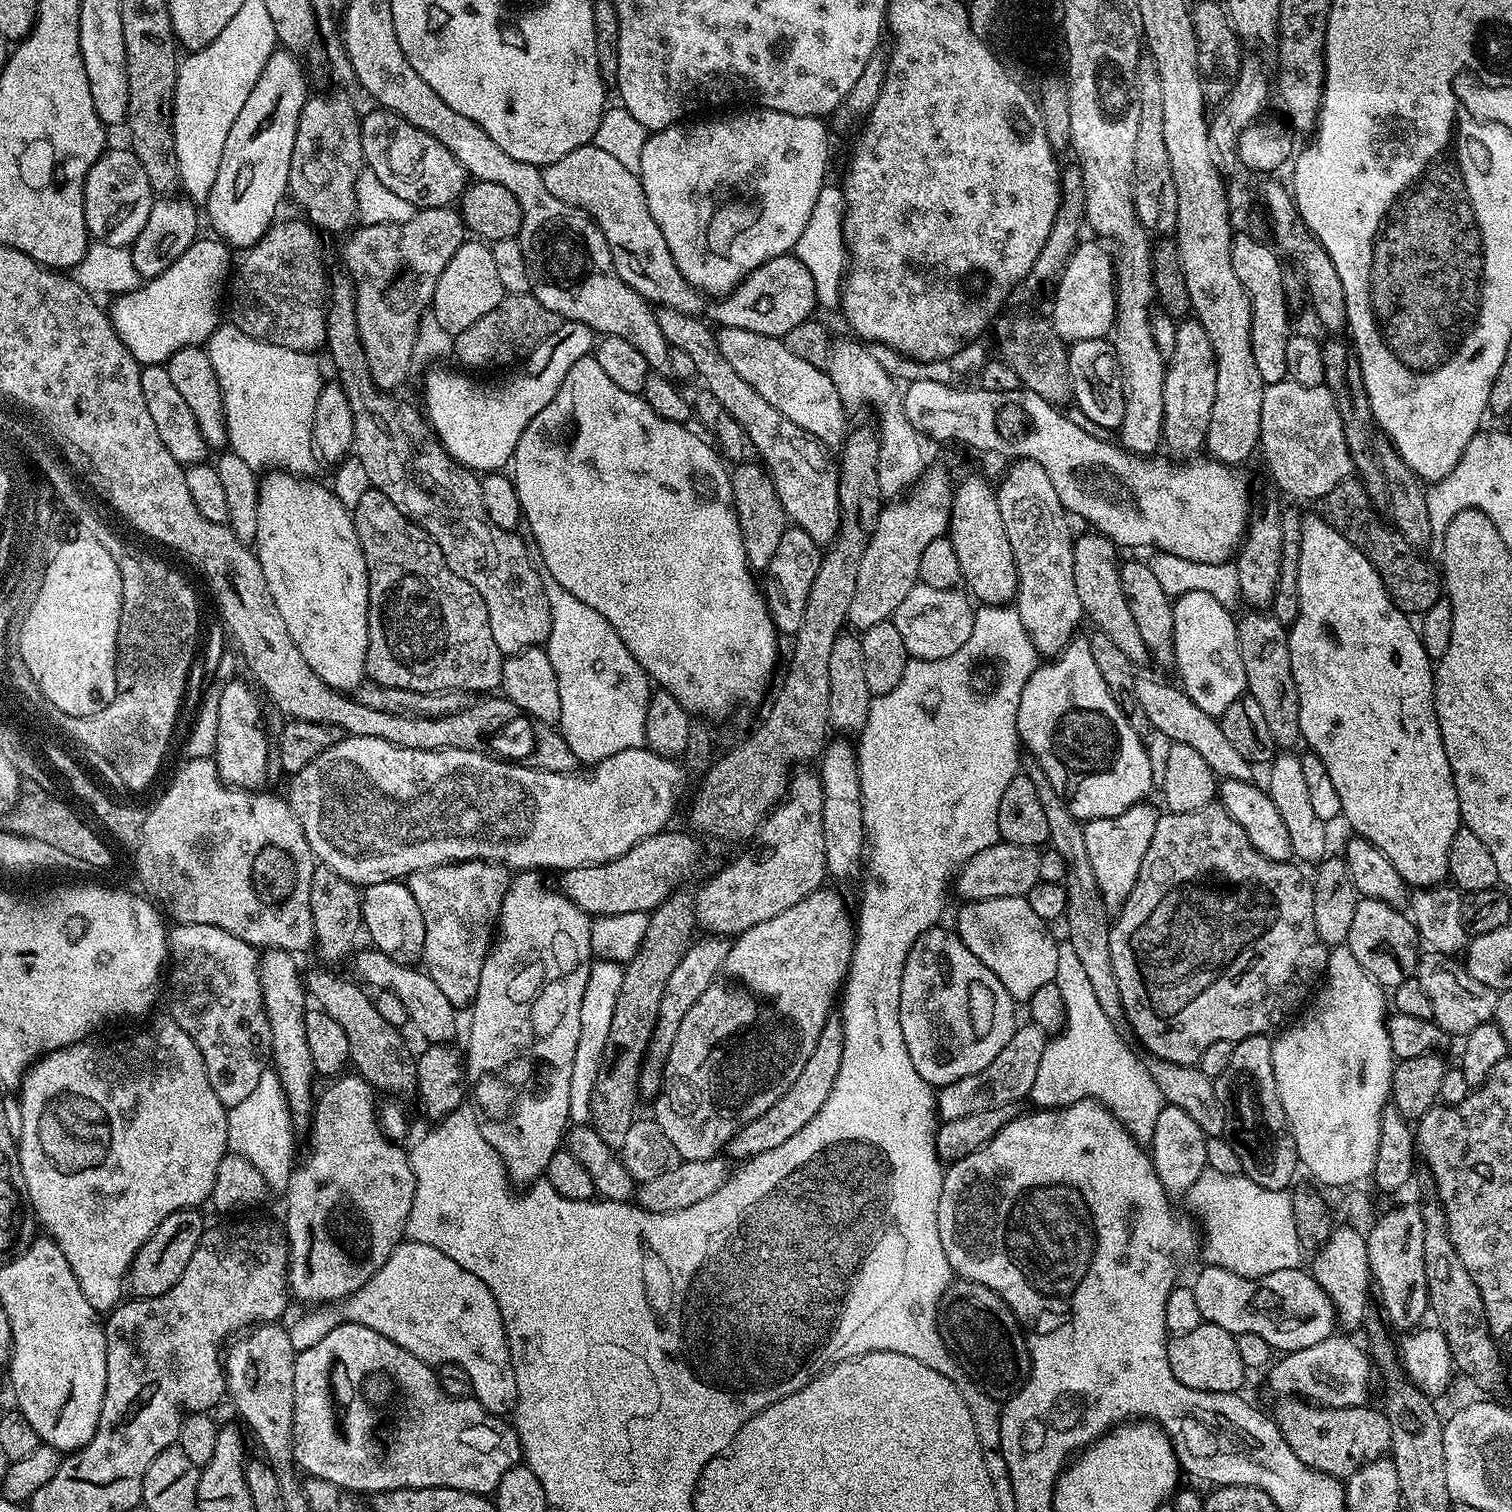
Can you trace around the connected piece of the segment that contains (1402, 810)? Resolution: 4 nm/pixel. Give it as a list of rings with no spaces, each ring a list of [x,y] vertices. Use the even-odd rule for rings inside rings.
[[[1319,514],[1305,515],[1302,519],[1302,554],[1298,558],[1298,602],[1300,617],[1288,628],[1288,645],[1290,646],[1290,670],[1294,674],[1294,686],[1298,690],[1298,726],[1303,743],[1326,766],[1326,774],[1330,774],[1334,791],[1342,802],[1340,815],[1343,823],[1353,828],[1359,839],[1370,842],[1390,858],[1394,870],[1402,874],[1402,878],[1413,889],[1434,888],[1443,885],[1449,879],[1448,859],[1450,858],[1450,842],[1454,842],[1454,834],[1462,827],[1458,794],[1454,786],[1454,774],[1450,770],[1450,762],[1446,758],[1446,750],[1442,746],[1442,734],[1436,717],[1436,695],[1434,694],[1434,662],[1426,654],[1420,641],[1417,625],[1412,624],[1409,617],[1390,598],[1382,578],[1376,568],[1349,542],[1332,524],[1326,523]]]

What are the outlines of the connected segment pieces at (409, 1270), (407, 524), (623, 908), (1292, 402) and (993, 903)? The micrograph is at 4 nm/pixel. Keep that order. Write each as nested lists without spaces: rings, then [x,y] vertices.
[[[405,1239],[390,1254],[390,1258],[386,1258],[382,1270],[378,1270],[378,1274],[374,1274],[374,1278],[370,1278],[366,1286],[349,1296],[339,1307],[316,1306],[305,1312],[308,1313],[298,1317],[287,1329],[295,1353],[310,1350],[314,1342],[322,1342],[322,1338],[326,1338],[330,1330],[339,1326],[343,1317],[347,1323],[370,1326],[370,1330],[378,1330],[378,1334],[390,1338],[390,1342],[422,1358],[422,1362],[433,1366],[453,1364],[454,1367],[461,1368],[468,1375],[468,1384],[472,1387],[471,1395],[482,1407],[490,1410],[490,1414],[508,1418],[516,1411],[518,1382],[514,1378],[512,1355],[498,1302],[494,1294],[490,1294],[490,1286],[486,1286],[482,1278],[470,1274],[470,1270],[462,1270],[458,1262],[446,1258],[446,1254],[442,1254],[442,1250],[434,1250],[434,1246]]]
[[[368,488],[366,494],[362,494],[361,501],[356,508],[351,509],[354,530],[358,534],[358,542],[362,546],[362,554],[366,558],[366,570],[368,571],[368,649],[366,650],[366,662],[364,671],[367,679],[378,682],[382,686],[398,686],[402,690],[418,690],[419,692],[466,692],[469,694],[488,694],[499,689],[502,678],[502,666],[505,662],[504,653],[494,646],[494,634],[490,634],[490,618],[486,614],[486,602],[482,602],[482,594],[466,582],[466,578],[458,578],[454,570],[446,562],[442,550],[438,550],[438,542],[422,530],[386,494],[382,494],[376,488]]]
[[[665,830],[648,836],[642,842],[638,842],[626,854],[618,858],[606,861],[605,864],[591,864],[585,868],[570,868],[559,873],[559,891],[579,906],[589,917],[613,916],[614,914],[630,914],[631,912],[646,912],[651,914],[655,908],[673,892],[681,887],[683,880],[692,876],[692,871],[700,864],[701,841],[695,835],[684,832],[672,832]]]
[[[1293,380],[1265,385],[1262,398],[1262,426],[1260,427],[1260,452],[1277,484],[1286,494],[1296,498],[1319,500],[1347,480],[1353,473],[1349,447],[1336,400],[1324,385],[1302,386]]]
[[[1022,896],[969,900],[959,905],[954,931],[960,941],[1006,986],[1013,1001],[1027,1002],[1039,988],[1053,983],[1058,970],[1058,940],[1052,937],[1049,925]]]

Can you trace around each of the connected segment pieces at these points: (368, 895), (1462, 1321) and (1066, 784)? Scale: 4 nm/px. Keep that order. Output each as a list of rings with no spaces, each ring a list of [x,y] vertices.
[[[387,880],[367,885],[360,901],[362,928],[370,939],[371,947],[382,954],[394,958],[394,962],[415,965],[424,955],[426,942],[426,922],[422,922],[422,910],[414,902],[407,883],[400,880]]]
[[[1438,1202],[1425,1203],[1422,1207],[1422,1222],[1426,1224],[1424,1261],[1426,1262],[1426,1282],[1428,1283],[1428,1303],[1431,1315],[1436,1315],[1435,1323],[1444,1333],[1448,1348],[1452,1351],[1452,1362],[1476,1384],[1484,1388],[1496,1388],[1504,1380],[1504,1360],[1500,1357],[1497,1337],[1492,1335],[1486,1322],[1486,1306],[1482,1306],[1482,1294],[1470,1278],[1470,1270],[1462,1266],[1454,1242],[1450,1242],[1448,1223],[1444,1208]]]
[[[1077,635],[1058,655],[1051,657],[1047,662],[1041,663],[1030,674],[1030,678],[1022,690],[1022,698],[1018,702],[1016,735],[1019,736],[1021,745],[1026,749],[1027,755],[1029,752],[1032,755],[1029,757],[1039,764],[1041,770],[1044,771],[1052,789],[1064,797],[1064,805],[1068,807],[1070,814],[1074,814],[1077,820],[1081,822],[1097,820],[1098,818],[1114,818],[1118,814],[1130,810],[1130,806],[1147,801],[1149,799],[1148,791],[1153,791],[1154,787],[1150,776],[1150,761],[1147,758],[1147,750],[1144,746],[1141,733],[1136,732],[1130,726],[1130,722],[1124,717],[1122,710],[1118,710],[1114,698],[1110,698],[1110,690],[1106,690],[1106,681],[1103,680],[1102,674],[1098,670],[1098,665],[1094,663],[1094,654],[1090,654],[1090,642],[1087,635]]]

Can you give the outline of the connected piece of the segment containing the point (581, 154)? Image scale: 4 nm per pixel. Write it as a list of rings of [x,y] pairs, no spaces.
[[[594,143],[570,150],[566,158],[543,165],[542,182],[554,198],[562,198],[570,206],[578,206],[596,221],[610,246],[614,266],[622,282],[626,282],[644,300],[653,306],[673,308],[687,316],[696,316],[704,308],[705,297],[692,284],[682,278],[682,270],[674,266],[674,254],[662,238],[654,214],[650,214],[648,199],[639,175],[598,150]]]

